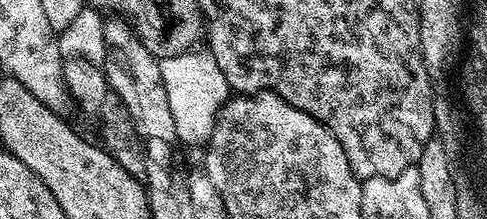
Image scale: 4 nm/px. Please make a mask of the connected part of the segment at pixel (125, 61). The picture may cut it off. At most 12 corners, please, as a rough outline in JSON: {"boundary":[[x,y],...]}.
{"boundary":[[129,31],[102,59],[139,139],[173,143],[159,61]]}

